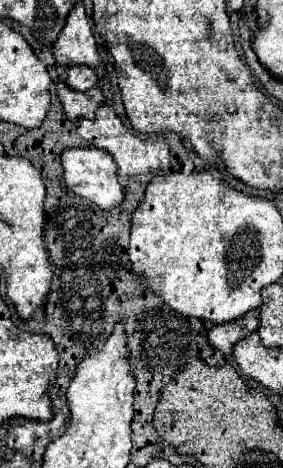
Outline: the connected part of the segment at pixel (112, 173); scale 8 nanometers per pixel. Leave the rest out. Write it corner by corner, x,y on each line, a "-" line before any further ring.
91,146
91,148
69,148
69,150
63,150
61,158
63,158
63,170
65,170
65,184
77,196
95,202
103,210
117,208
125,200
123,186
117,178
115,162
113,162
111,154
107,154
105,150
95,148
95,146

